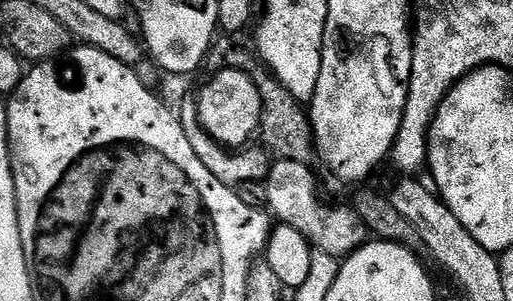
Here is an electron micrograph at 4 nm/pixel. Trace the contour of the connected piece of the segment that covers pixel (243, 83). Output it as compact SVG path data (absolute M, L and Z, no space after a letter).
M221 68L202 89L197 98L199 117L213 140L228 149L247 146L252 135L259 132L261 121L261 91L251 74L236 68Z

